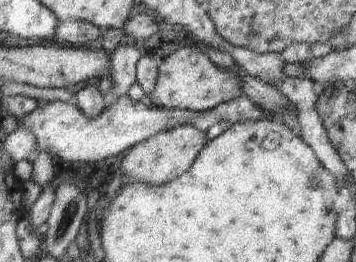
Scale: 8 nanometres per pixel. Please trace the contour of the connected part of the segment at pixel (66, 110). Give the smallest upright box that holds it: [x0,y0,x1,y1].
[18,94,274,168]

